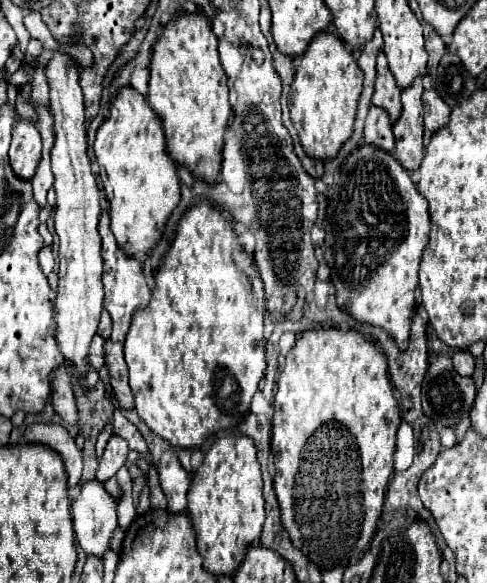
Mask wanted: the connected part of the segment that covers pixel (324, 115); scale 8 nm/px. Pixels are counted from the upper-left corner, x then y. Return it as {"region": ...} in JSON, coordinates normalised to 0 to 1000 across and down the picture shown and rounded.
{"region":[[[680,55],[651,58],[630,79],[598,144],[598,206],[610,220],[618,250],[647,274],[688,271],[725,230],[733,175],[745,154],[745,127],[721,86]]]}

